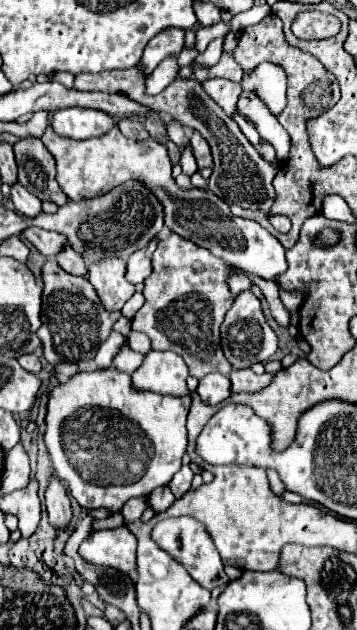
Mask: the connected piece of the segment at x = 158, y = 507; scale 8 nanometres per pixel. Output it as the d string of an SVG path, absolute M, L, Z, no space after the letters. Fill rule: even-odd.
M169 486L157 488L157 490L153 490L153 492L149 494L149 504L151 504L151 508L153 508L155 512L163 512L165 508L169 508L169 506L173 504L173 500L175 500L175 496L173 496L173 492L169 490Z

